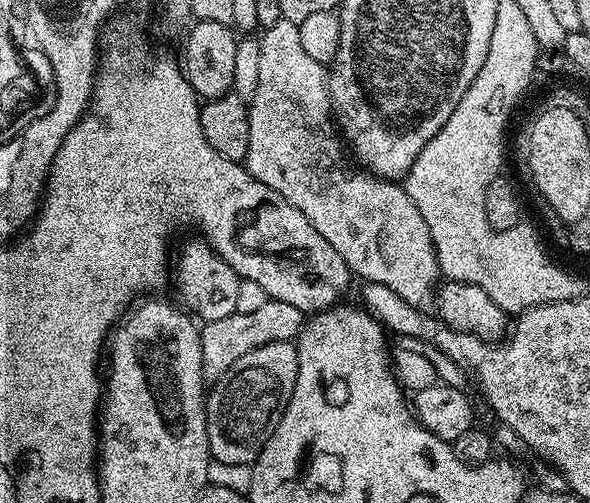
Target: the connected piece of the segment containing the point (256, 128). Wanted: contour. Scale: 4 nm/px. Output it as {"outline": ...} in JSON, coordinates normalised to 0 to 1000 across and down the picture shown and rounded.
{"outline":[[[475,40],[451,54],[444,66],[439,76],[442,137],[436,183],[422,197],[422,302],[415,324],[420,342],[442,358],[442,366],[483,390],[490,406],[510,414],[510,421],[517,421],[517,437],[524,437],[524,445],[531,445],[531,453],[537,453],[537,461],[564,485],[571,509],[585,517],[588,535],[603,555],[612,553],[617,563],[649,565],[697,608],[729,610],[739,571],[747,561],[747,539],[720,429],[714,429],[707,406],[700,406],[675,360],[637,354],[620,336],[603,334],[581,316],[585,290],[571,264],[561,217],[556,141],[549,125],[531,119],[531,111],[510,95],[505,50]]]}

